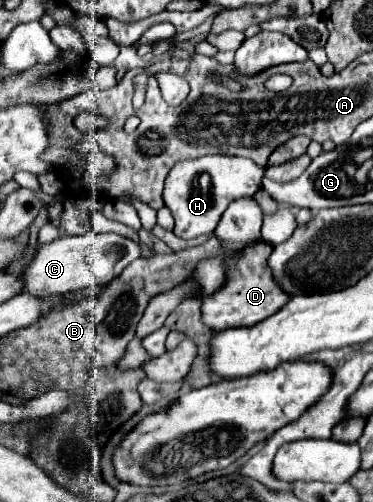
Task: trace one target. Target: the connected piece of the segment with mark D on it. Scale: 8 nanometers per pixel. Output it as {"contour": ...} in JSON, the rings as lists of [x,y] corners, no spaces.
{"contour":[[[258,241],[258,243],[252,243],[250,247],[246,247],[244,251],[240,251],[238,255],[232,255],[238,259],[226,261],[228,277],[224,281],[224,287],[214,291],[212,297],[204,299],[204,305],[202,305],[206,325],[210,325],[218,331],[232,329],[232,327],[252,327],[252,325],[268,319],[276,311],[280,311],[290,301],[290,295],[286,291],[282,291],[282,287],[278,285],[278,281],[272,275],[272,269],[268,267],[270,253],[272,253],[272,245],[266,241]]]}

